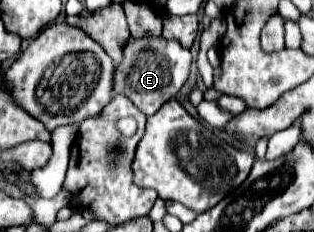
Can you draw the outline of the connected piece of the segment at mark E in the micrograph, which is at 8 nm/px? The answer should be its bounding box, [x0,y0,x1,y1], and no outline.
[115,38,191,116]

